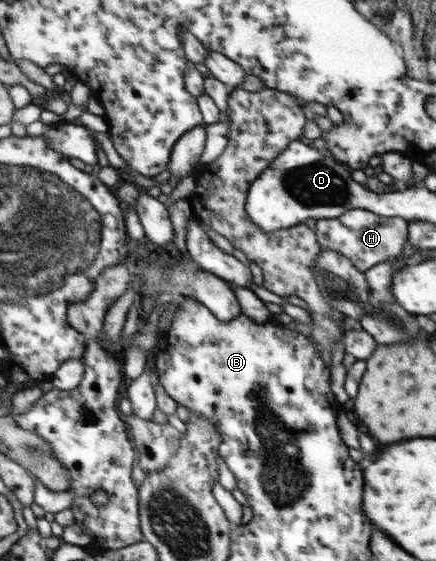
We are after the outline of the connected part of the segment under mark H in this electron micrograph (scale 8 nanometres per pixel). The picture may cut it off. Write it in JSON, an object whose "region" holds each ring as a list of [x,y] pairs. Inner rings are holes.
{"region":[[[350,209],[343,215],[332,219],[320,219],[315,230],[322,248],[339,252],[364,272],[385,260],[396,262],[402,258],[404,246],[409,244],[409,221],[400,217],[386,218],[366,209]]]}

